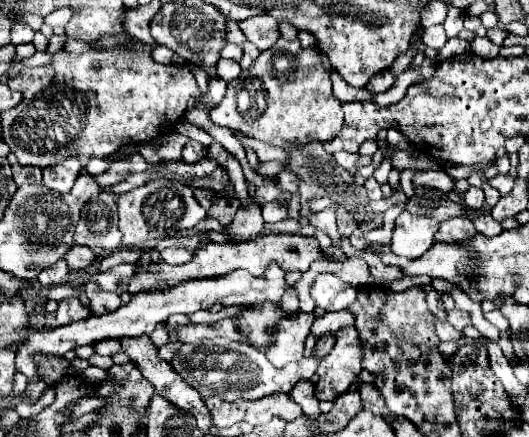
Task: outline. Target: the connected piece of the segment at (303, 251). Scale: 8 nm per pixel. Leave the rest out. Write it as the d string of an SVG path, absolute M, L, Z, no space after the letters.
M264 235L264 237L256 237L252 241L242 241L242 243L208 243L194 253L194 259L190 263L172 267L172 265L166 265L164 261L160 261L158 265L152 263L150 269L138 267L138 271L130 279L128 293L134 295L134 293L148 289L148 287L154 287L162 281L176 285L176 283L190 281L190 279L220 277L220 275L226 275L226 273L236 271L236 269L246 269L252 275L262 275L266 265L272 261L276 261L286 273L292 273L292 271L304 273L304 271L308 271L310 263L318 257L326 257L326 255L320 253L320 245L318 245L316 237L302 237L302 235Z

